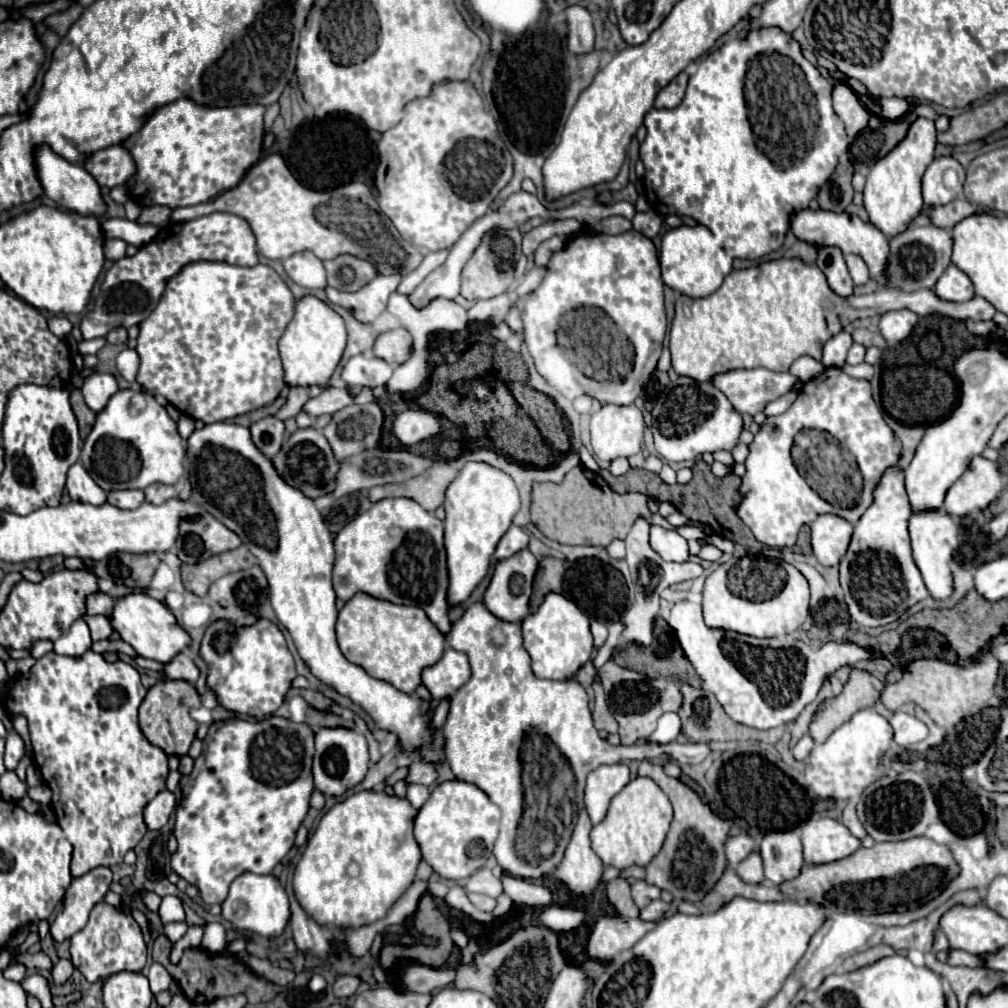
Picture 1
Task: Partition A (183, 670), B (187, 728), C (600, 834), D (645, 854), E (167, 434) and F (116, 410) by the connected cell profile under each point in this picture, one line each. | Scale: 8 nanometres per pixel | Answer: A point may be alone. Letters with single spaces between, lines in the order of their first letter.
A
B
C D
E F

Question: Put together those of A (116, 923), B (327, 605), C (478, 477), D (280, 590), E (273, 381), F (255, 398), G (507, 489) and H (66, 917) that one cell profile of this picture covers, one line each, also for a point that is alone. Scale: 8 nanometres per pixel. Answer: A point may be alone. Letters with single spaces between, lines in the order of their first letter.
A
B D
C G
E F
H

